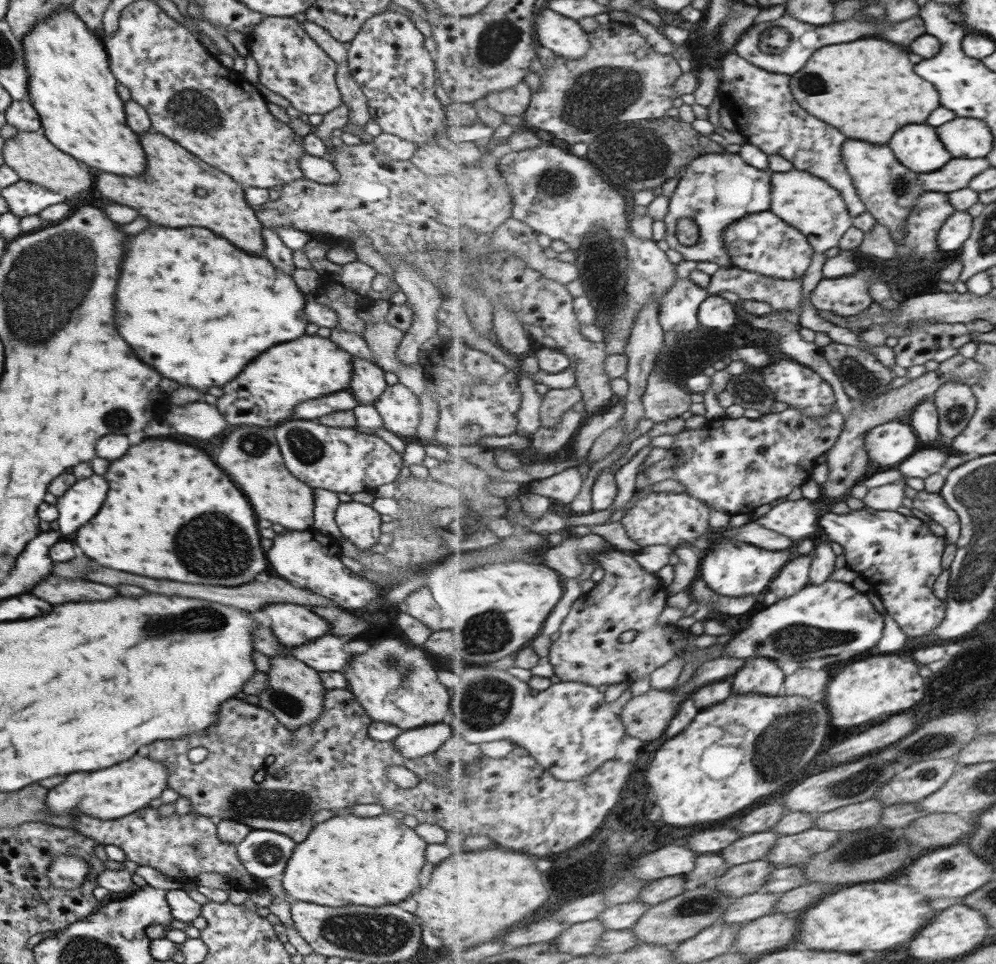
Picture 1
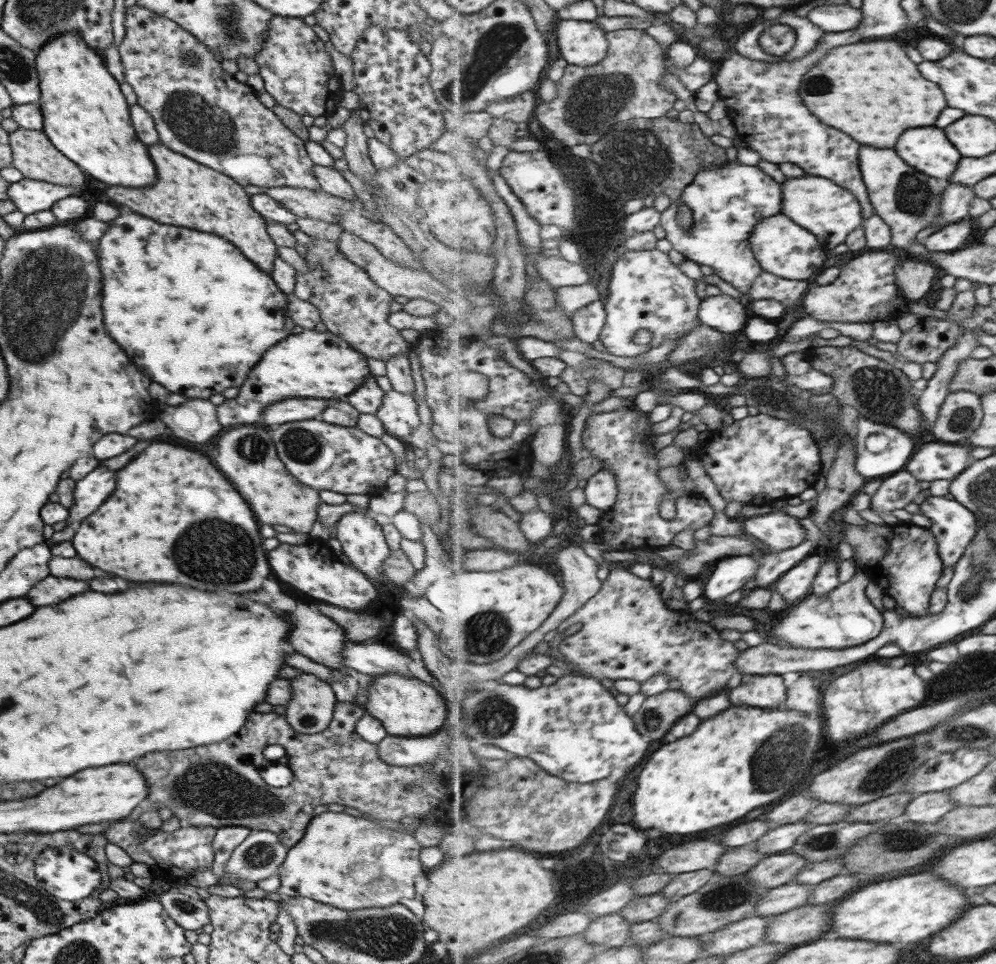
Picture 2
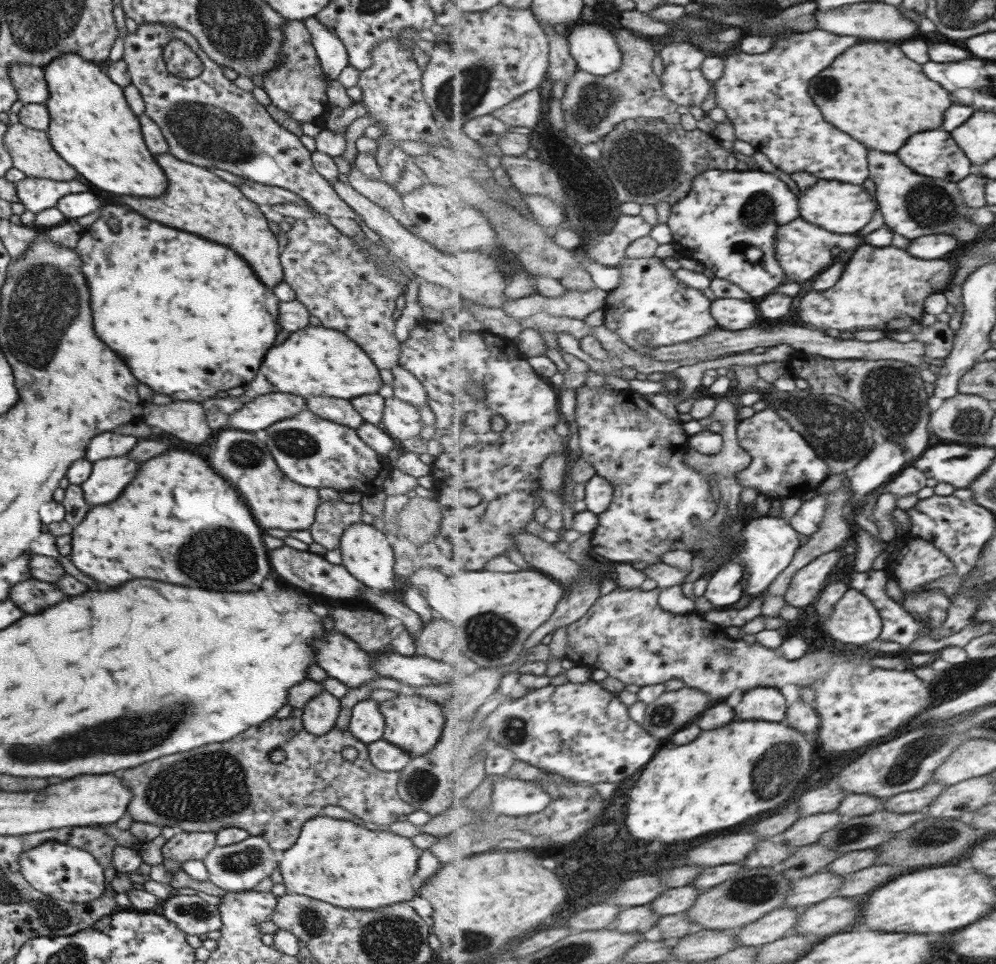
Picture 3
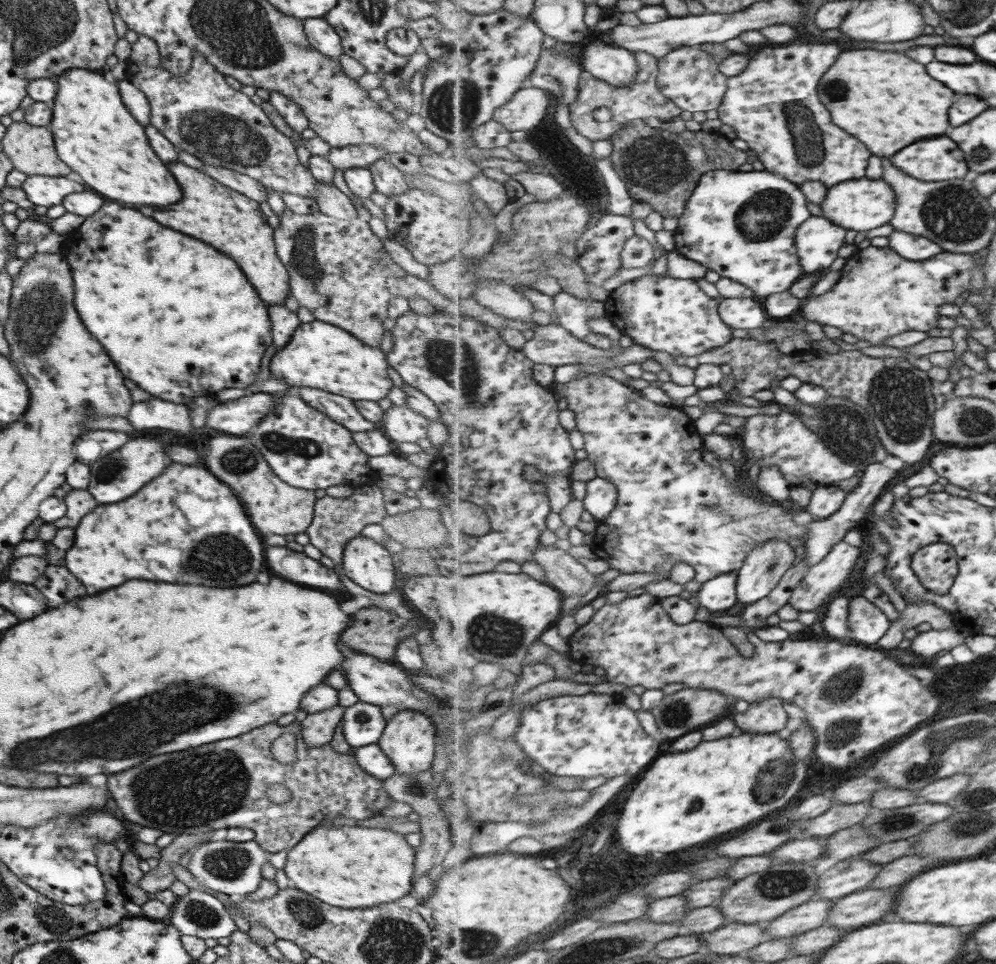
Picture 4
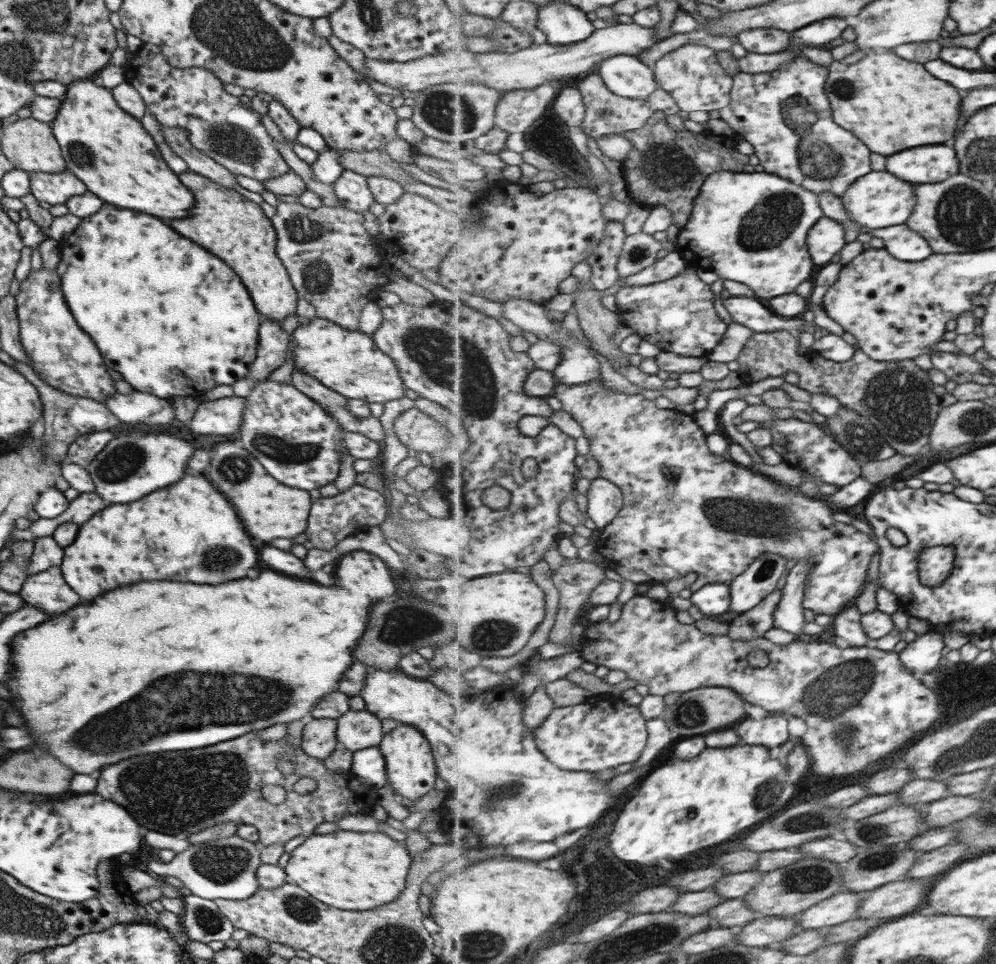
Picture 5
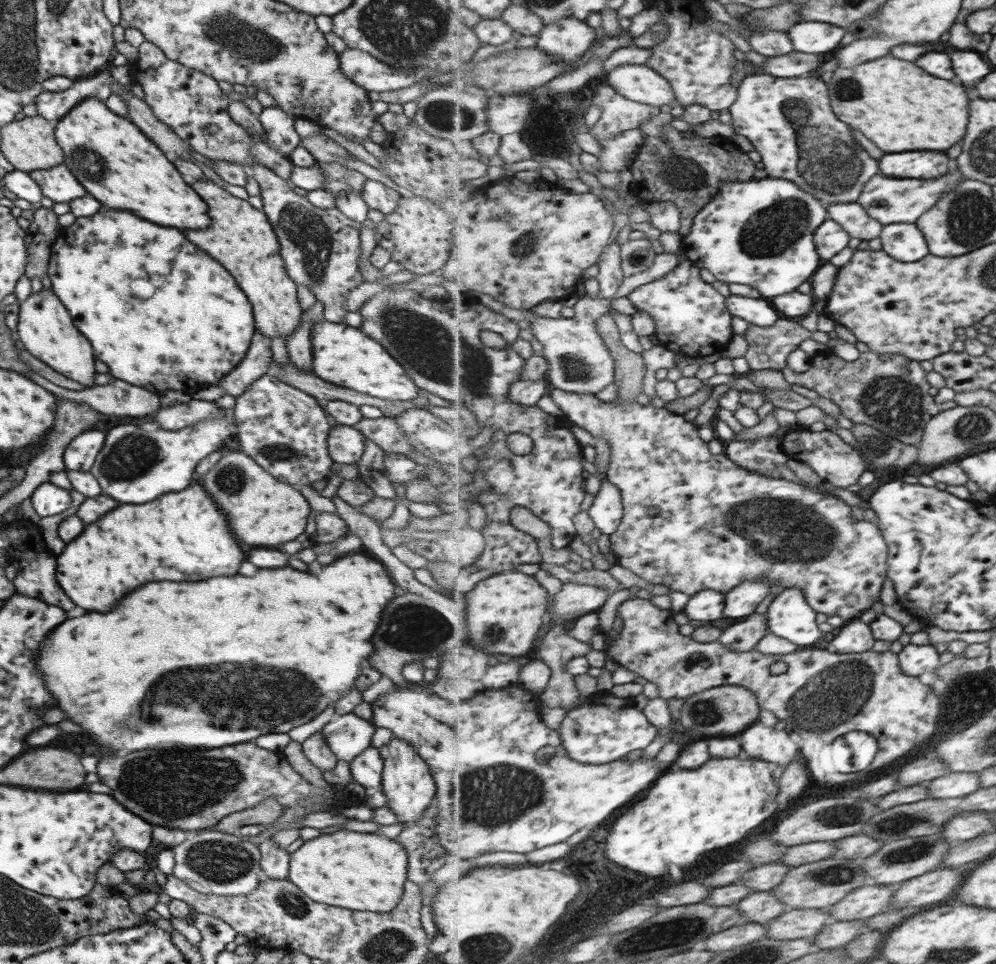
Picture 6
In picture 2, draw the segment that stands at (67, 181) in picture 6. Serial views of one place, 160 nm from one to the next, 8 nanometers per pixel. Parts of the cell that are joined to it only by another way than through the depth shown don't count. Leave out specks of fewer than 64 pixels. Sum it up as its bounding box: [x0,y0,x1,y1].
[6,178,73,216]

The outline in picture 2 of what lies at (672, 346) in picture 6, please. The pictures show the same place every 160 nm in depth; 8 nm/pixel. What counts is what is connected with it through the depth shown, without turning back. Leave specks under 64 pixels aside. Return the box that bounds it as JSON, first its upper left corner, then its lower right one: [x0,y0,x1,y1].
[599,250,704,357]

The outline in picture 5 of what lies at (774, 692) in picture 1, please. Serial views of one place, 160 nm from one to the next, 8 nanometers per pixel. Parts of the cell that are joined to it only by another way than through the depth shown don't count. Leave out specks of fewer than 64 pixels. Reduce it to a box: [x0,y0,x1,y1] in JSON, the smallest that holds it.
[739,713,789,746]

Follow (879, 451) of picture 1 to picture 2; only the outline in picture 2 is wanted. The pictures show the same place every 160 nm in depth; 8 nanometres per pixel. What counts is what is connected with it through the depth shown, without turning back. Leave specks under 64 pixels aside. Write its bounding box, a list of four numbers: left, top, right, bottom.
[857,415,916,480]

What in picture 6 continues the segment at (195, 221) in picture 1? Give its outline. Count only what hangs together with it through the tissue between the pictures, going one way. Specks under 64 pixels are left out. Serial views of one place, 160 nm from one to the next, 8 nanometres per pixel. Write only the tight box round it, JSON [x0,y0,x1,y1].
[185,181,303,339]

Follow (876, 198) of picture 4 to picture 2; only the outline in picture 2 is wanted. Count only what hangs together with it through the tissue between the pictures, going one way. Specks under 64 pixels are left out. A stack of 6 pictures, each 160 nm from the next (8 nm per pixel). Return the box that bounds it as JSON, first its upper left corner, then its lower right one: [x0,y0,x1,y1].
[783,175,865,255]

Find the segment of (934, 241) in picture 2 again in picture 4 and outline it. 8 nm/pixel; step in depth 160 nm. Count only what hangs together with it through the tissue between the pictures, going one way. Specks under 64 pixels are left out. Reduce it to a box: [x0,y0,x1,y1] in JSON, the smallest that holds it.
[887,229,944,260]

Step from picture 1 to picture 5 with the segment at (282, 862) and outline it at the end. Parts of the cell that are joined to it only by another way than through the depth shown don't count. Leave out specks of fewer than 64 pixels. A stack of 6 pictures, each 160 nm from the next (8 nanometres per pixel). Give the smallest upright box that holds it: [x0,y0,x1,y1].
[148,837,260,901]

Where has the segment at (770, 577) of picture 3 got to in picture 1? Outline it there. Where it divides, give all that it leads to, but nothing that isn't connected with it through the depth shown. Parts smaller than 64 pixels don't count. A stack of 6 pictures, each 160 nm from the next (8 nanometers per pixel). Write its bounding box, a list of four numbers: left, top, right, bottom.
[758,498,820,542]

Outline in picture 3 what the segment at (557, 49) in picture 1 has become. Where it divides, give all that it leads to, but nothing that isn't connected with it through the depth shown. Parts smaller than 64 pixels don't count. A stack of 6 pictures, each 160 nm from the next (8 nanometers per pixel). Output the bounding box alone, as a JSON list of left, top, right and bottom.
[567,22,622,75]

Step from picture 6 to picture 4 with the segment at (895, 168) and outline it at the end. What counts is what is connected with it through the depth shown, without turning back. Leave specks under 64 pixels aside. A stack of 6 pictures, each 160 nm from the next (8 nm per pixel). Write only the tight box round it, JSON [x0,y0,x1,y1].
[893,136,971,182]

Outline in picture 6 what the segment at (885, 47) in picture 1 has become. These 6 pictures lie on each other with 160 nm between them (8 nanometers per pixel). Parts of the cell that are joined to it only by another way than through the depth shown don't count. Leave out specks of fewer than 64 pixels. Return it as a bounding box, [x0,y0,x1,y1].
[830,56,969,150]

